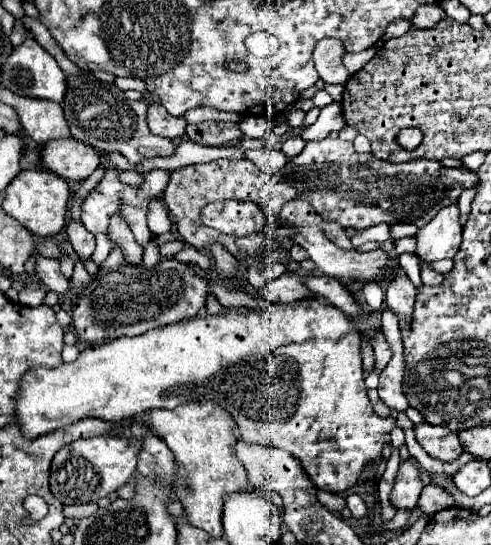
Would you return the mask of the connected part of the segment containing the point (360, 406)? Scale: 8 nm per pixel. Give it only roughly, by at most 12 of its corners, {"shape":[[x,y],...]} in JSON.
{"shape":[[322,296],[32,368],[26,438],[216,402],[344,492],[396,426]]}

